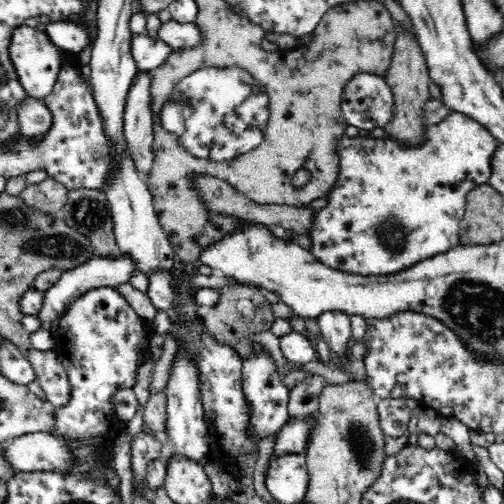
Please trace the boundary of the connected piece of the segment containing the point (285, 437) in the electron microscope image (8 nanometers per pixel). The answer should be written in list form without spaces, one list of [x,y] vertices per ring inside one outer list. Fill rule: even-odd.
[[[310,414],[303,419],[289,417],[287,423],[277,432],[271,458],[282,454],[302,454],[310,442],[310,430],[316,426],[316,415]]]

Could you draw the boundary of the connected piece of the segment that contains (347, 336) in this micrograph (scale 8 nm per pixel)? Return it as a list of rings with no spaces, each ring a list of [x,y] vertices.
[[[338,310],[327,311],[316,318],[320,326],[320,335],[338,357],[344,357],[351,341],[351,322],[350,315]]]

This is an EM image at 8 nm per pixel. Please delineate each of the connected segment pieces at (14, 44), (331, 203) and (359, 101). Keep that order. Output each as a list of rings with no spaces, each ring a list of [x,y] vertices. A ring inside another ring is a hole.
[[[27,25],[17,26],[11,33],[8,54],[23,89],[28,95],[37,99],[43,99],[52,94],[60,64],[62,64],[61,52],[64,50],[58,48],[45,31],[39,31]]]
[[[454,111],[442,122],[424,129],[426,140],[418,147],[400,146],[392,138],[340,138],[338,180],[327,195],[328,204],[316,211],[314,228],[308,232],[310,251],[321,264],[357,276],[388,276],[460,245],[460,221],[467,194],[476,185],[489,182],[490,159],[499,140],[475,120]]]
[[[362,73],[345,84],[340,108],[349,124],[368,132],[388,124],[393,110],[393,95],[385,79]]]

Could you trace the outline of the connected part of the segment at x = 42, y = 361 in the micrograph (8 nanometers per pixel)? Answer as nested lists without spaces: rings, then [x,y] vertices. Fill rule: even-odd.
[[[30,348],[24,352],[37,374],[46,401],[55,408],[62,408],[70,400],[71,384],[64,368],[65,362],[53,350],[36,350]]]

